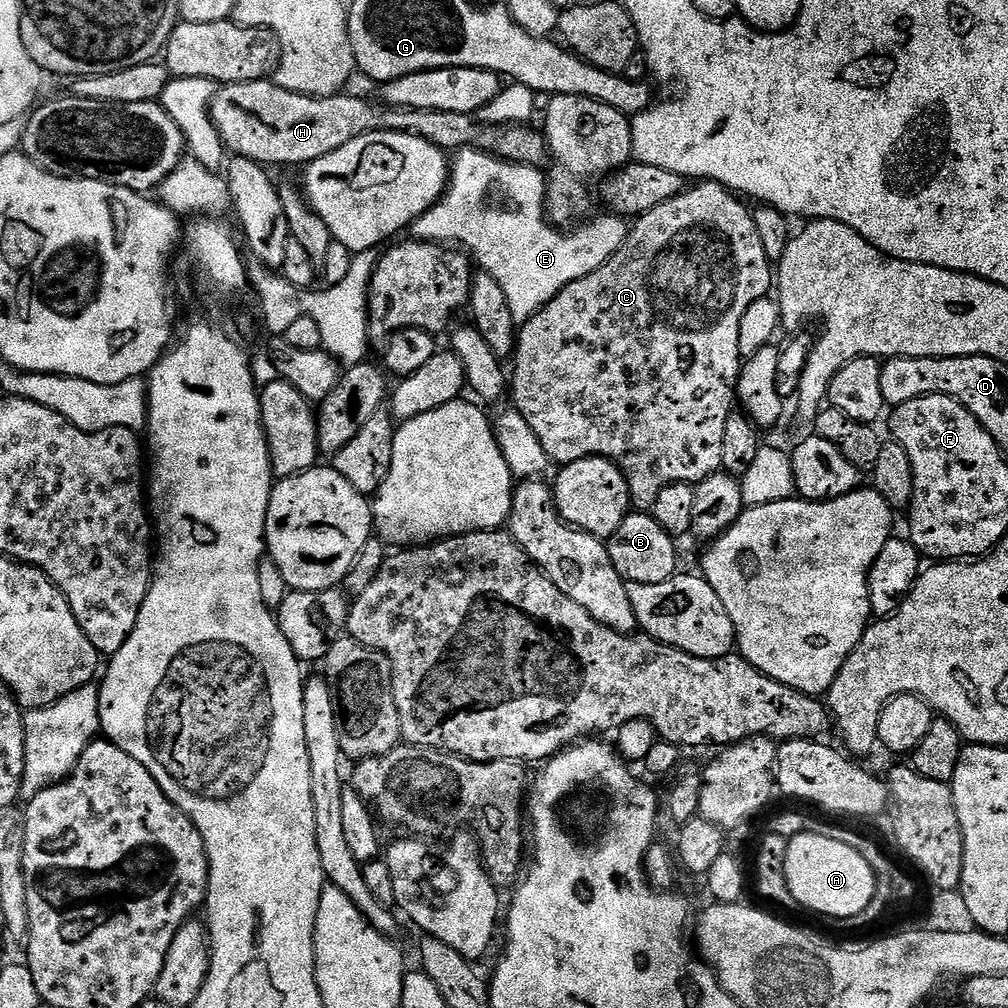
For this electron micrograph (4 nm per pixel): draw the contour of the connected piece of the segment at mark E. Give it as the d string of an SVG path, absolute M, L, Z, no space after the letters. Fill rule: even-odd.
M491 154L477 155L476 167L474 170L458 170L458 180L450 180L454 186L454 202L452 195L445 191L440 201L414 222L414 236L417 240L443 242L447 236L456 236L456 232L452 232L452 220L458 218L458 224L466 226L466 250L477 261L484 260L483 267L490 270L502 286L506 302L510 302L510 314L514 314L514 322L519 326L534 313L542 311L562 289L570 286L570 282L598 270L598 266L616 253L617 245L612 244L613 217L600 216L597 220L581 223L575 230L561 230L546 219L547 179L541 169L535 165L512 164Z

